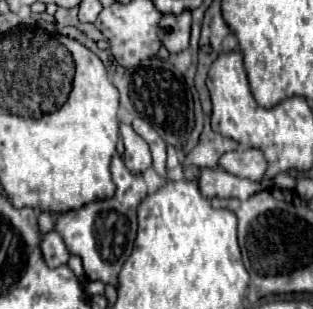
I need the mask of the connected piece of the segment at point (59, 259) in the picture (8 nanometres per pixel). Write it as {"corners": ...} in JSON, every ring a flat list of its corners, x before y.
{"corners":[[49,232,43,236,43,242,41,242,41,250,43,250,43,258,45,262,51,266,51,268,57,268,57,266,63,266,67,264,69,260,69,250,63,242,63,238,57,234,57,232]]}

